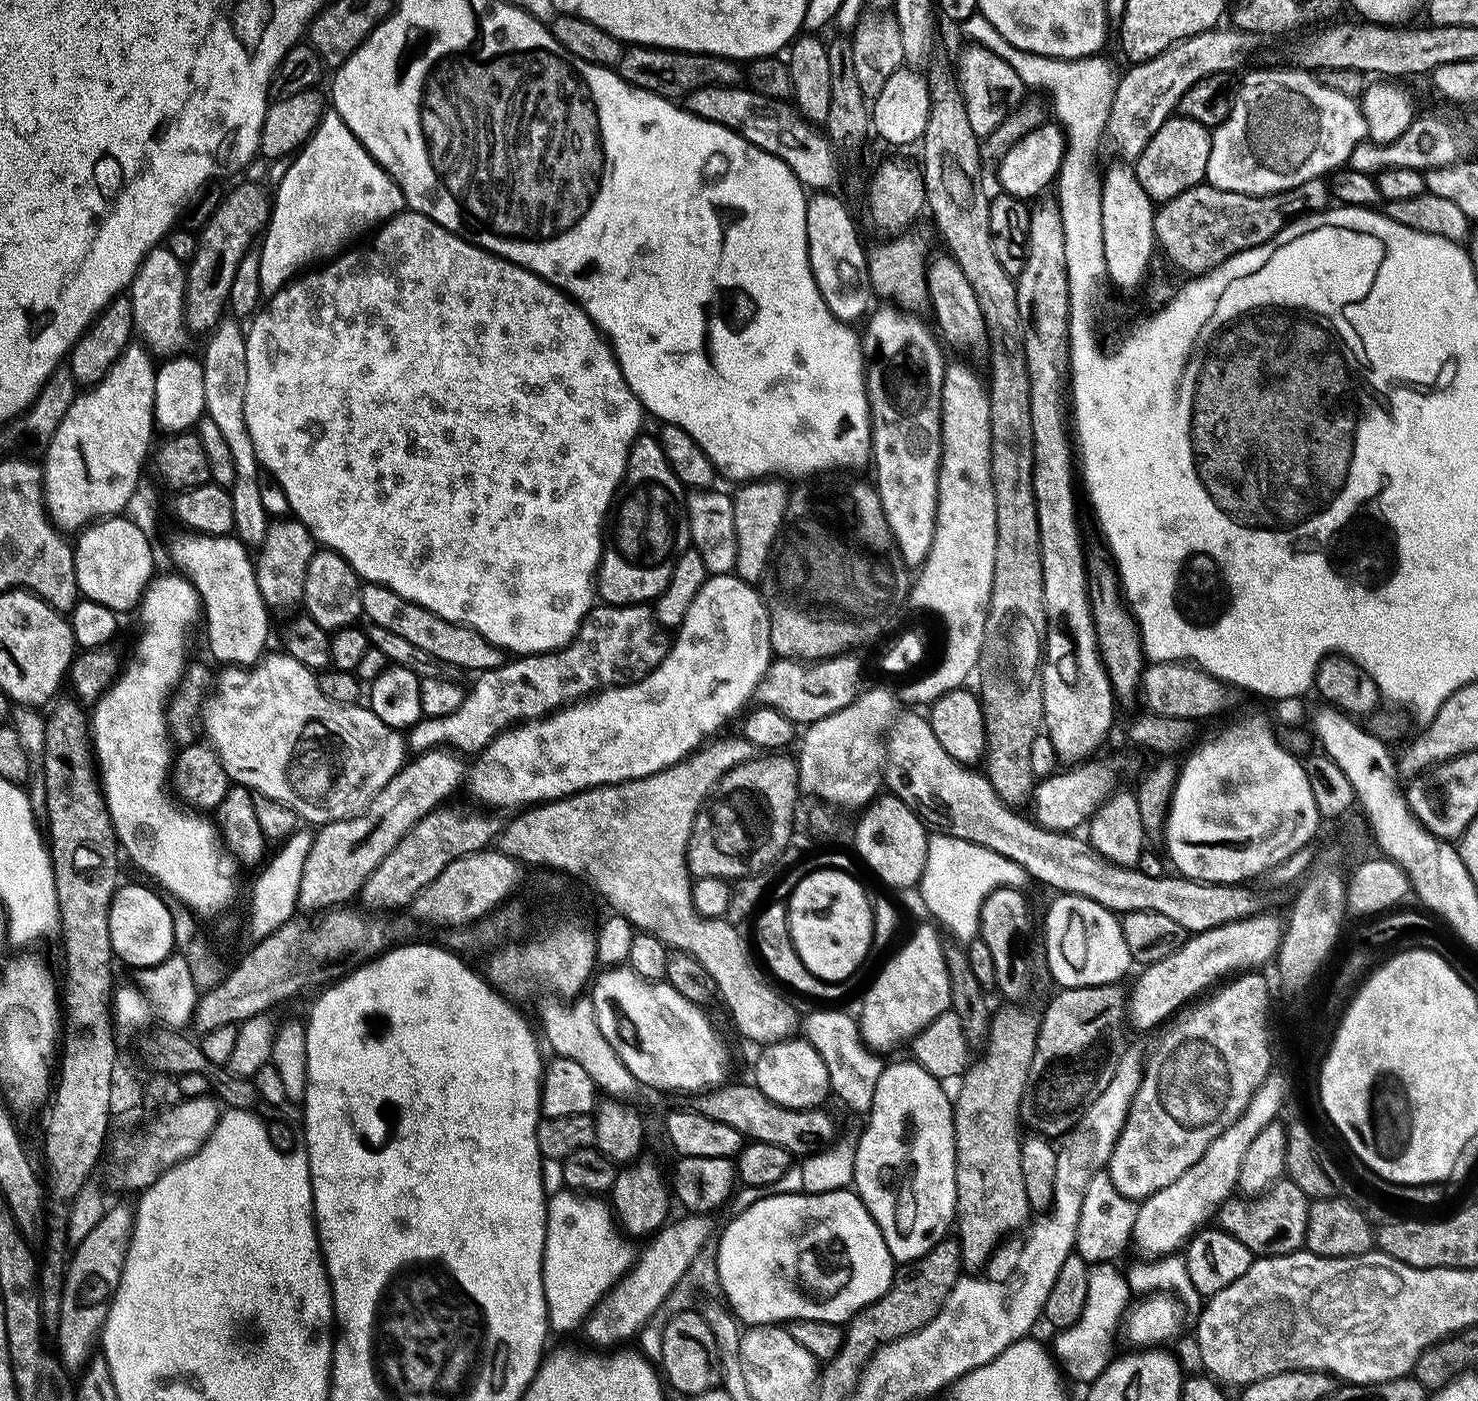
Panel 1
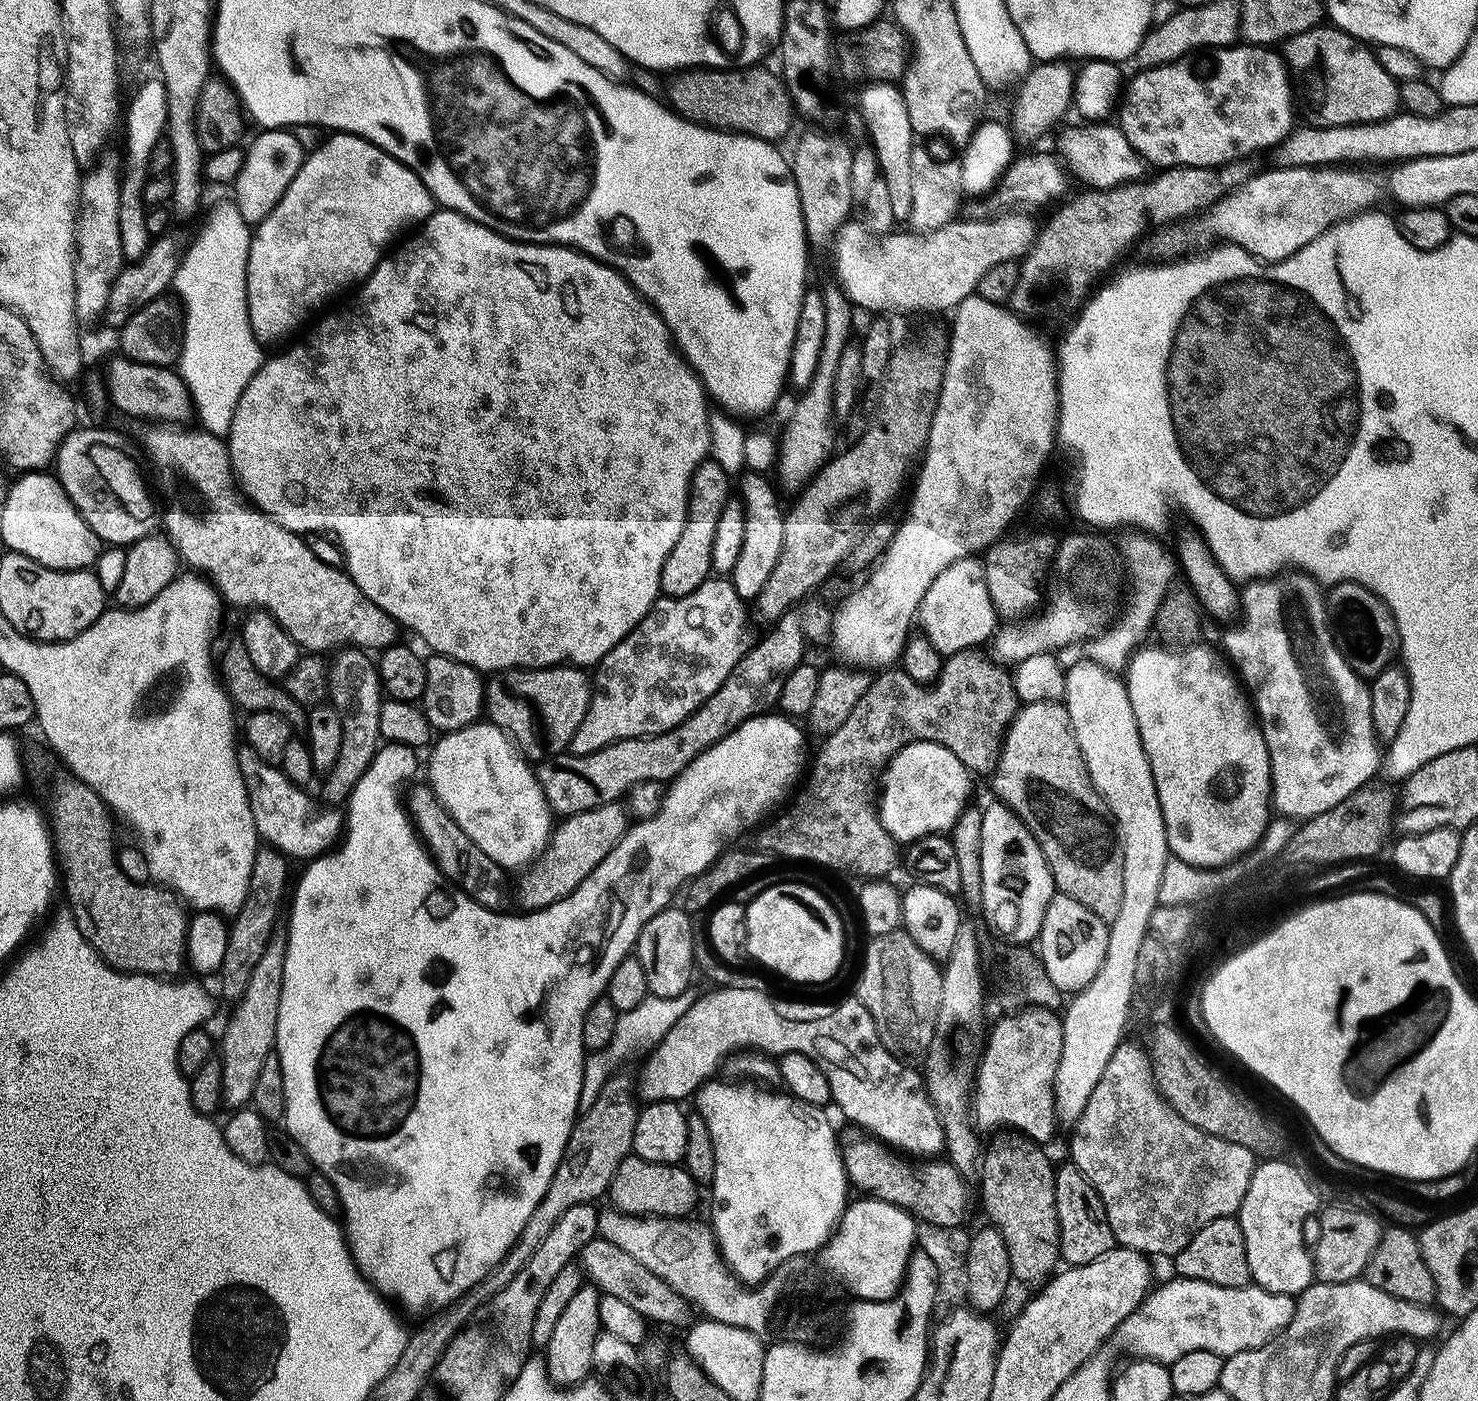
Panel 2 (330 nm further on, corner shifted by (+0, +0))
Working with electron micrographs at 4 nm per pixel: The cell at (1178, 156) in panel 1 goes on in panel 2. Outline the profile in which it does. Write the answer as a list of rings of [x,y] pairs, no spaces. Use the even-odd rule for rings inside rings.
[[[1241,43],[1240,48],[1237,46],[1225,46],[1215,53],[1216,61],[1212,64],[1212,69],[1205,76],[1199,76],[1194,69],[1188,65],[1187,59],[1175,60],[1173,64],[1163,64],[1157,68],[1146,68],[1137,71],[1137,76],[1127,81],[1126,87],[1122,92],[1122,103],[1119,105],[1120,119],[1118,119],[1119,128],[1126,136],[1130,146],[1137,151],[1144,161],[1145,165],[1152,166],[1157,164],[1156,168],[1163,170],[1166,168],[1193,168],[1194,166],[1210,166],[1211,168],[1219,168],[1222,164],[1232,164],[1236,160],[1243,160],[1251,157],[1251,152],[1256,152],[1259,148],[1271,150],[1292,131],[1294,121],[1292,121],[1292,86],[1288,82],[1290,80],[1290,69],[1284,63],[1284,57],[1279,51],[1273,50],[1268,46],[1258,44]]]

